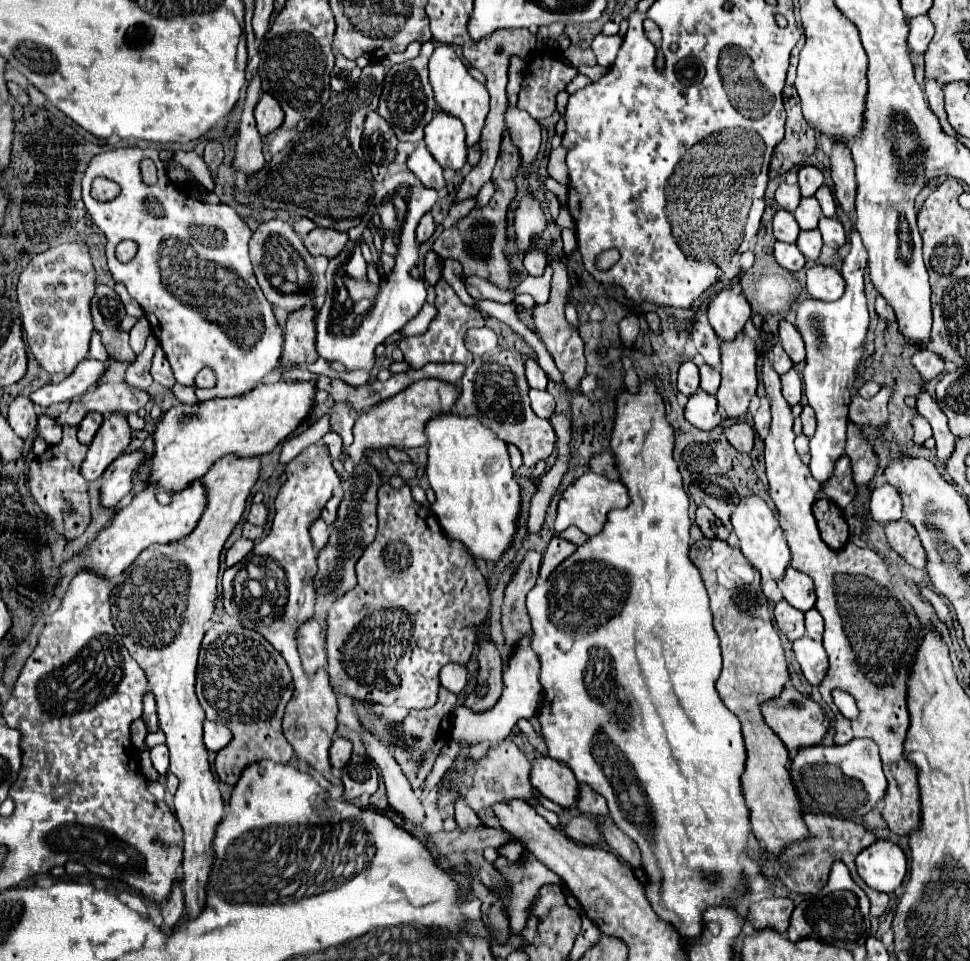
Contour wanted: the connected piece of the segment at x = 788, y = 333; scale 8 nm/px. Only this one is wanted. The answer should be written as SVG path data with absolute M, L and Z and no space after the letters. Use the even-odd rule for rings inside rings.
M781 320L779 336L781 336L783 348L789 354L789 358L793 360L793 364L801 364L805 360L805 342L803 342L801 334L797 332L797 328L791 322Z

